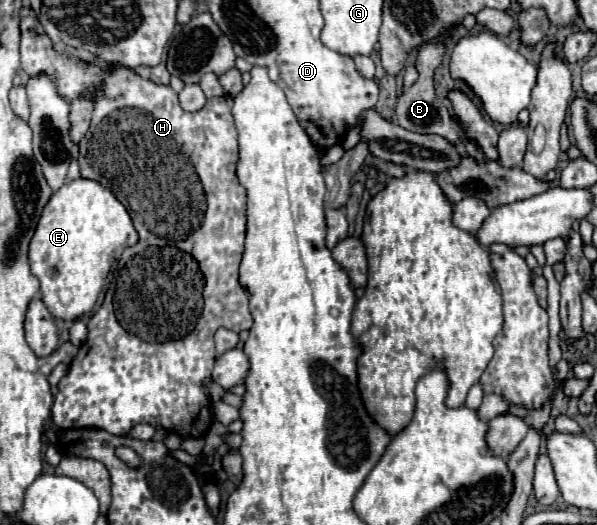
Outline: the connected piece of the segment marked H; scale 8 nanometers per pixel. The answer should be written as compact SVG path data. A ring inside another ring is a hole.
M32 31L22 35L20 59L22 69L28 75L44 71L56 77L60 93L66 99L92 93L94 85L98 81L102 83L102 89L96 91L90 129L78 143L80 173L82 177L104 183L104 187L128 205L134 227L140 233L138 245L128 247L122 253L114 285L108 289L102 307L86 325L86 351L72 359L68 373L58 383L58 395L52 405L52 423L62 429L104 429L112 435L128 435L134 425L150 423L176 433L182 439L198 439L206 435L212 423L210 397L204 389L204 379L212 375L216 363L214 333L220 327L242 331L250 329L254 323L248 309L248 293L238 283L238 267L246 239L246 189L236 177L238 131L232 117L234 101L230 95L222 95L208 99L200 111L184 111L172 87L156 85L126 67L114 67L110 73L102 73L98 63L86 65L74 57L68 59L56 55L48 35Z

